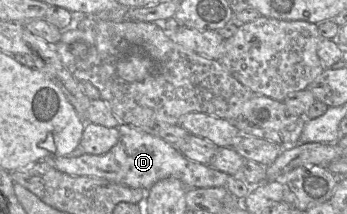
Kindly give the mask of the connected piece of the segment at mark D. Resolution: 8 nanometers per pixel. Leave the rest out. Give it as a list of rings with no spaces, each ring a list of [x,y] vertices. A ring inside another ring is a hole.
[[[119,123],[119,139],[110,151],[102,155],[83,154],[78,157],[56,157],[51,164],[68,175],[92,176],[131,188],[150,189],[156,182],[175,178],[186,188],[225,187],[229,175],[185,157],[179,150],[159,137]]]

